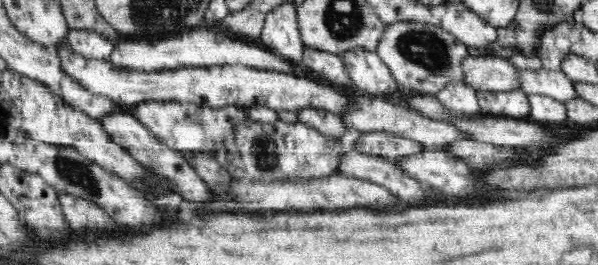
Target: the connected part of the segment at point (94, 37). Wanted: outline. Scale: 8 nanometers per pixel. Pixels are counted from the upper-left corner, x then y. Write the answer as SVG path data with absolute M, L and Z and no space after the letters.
M69 30L65 43L75 56L85 60L106 60L115 48L108 40L90 30Z

